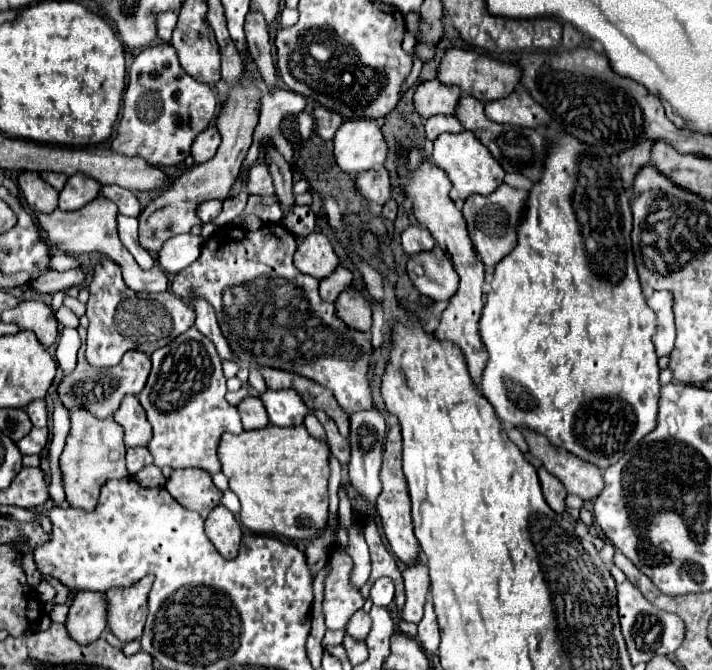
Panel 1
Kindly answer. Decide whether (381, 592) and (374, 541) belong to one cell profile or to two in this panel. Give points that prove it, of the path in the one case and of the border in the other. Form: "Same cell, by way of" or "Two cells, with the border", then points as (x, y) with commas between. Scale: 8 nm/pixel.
Two cells, with the border (370, 597), (371, 589), (374, 585), (374, 582), (376, 582), (376, 580), (381, 577), (390, 577), (395, 584), (395, 601)

